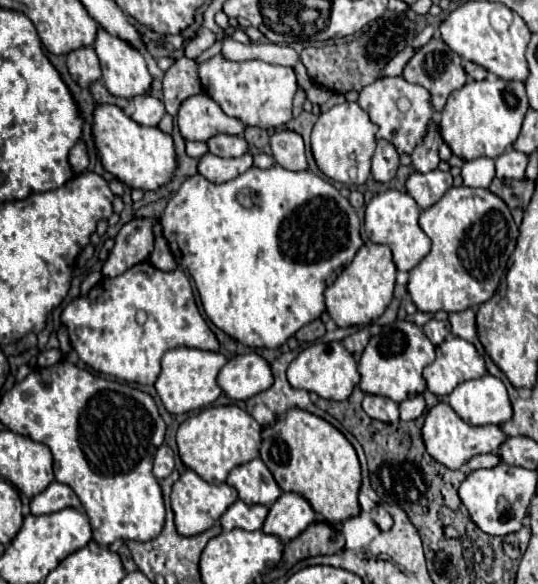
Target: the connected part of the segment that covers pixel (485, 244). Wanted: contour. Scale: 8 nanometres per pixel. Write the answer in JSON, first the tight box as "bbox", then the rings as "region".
{"bbox":[407,186,519,314],"region":[[[453,186],[437,204],[421,212],[419,226],[431,238],[433,246],[431,246],[431,252],[409,272],[407,292],[411,294],[415,306],[421,312],[435,314],[439,310],[461,312],[467,308],[477,308],[479,304],[487,302],[495,294],[501,282],[501,276],[505,274],[507,260],[513,254],[515,240],[519,236],[517,224],[513,222],[507,204],[483,188],[469,188],[469,186],[455,188]]]}

